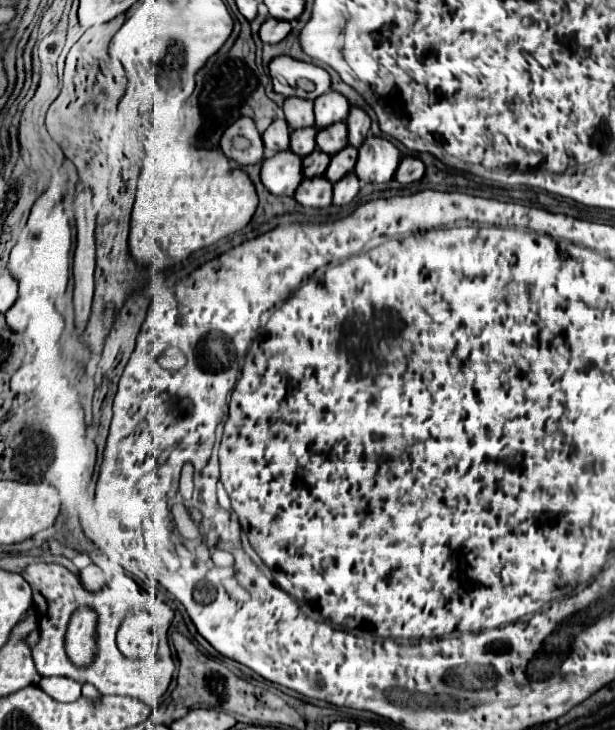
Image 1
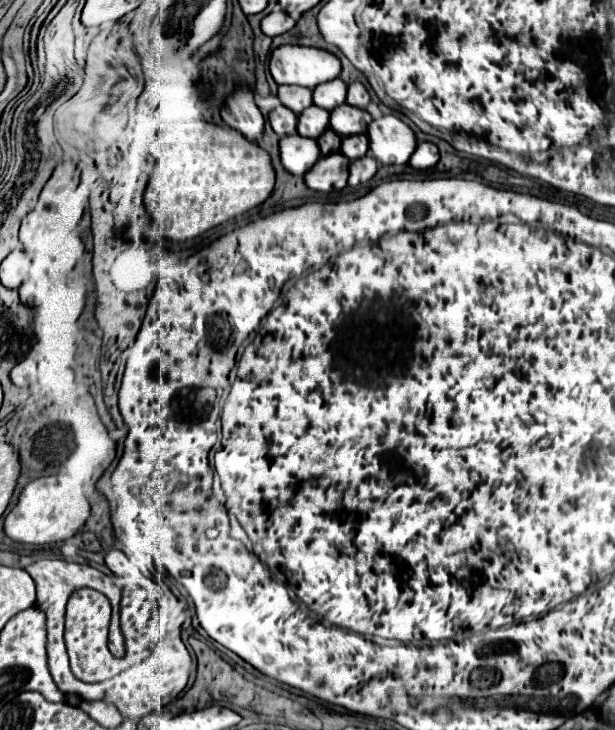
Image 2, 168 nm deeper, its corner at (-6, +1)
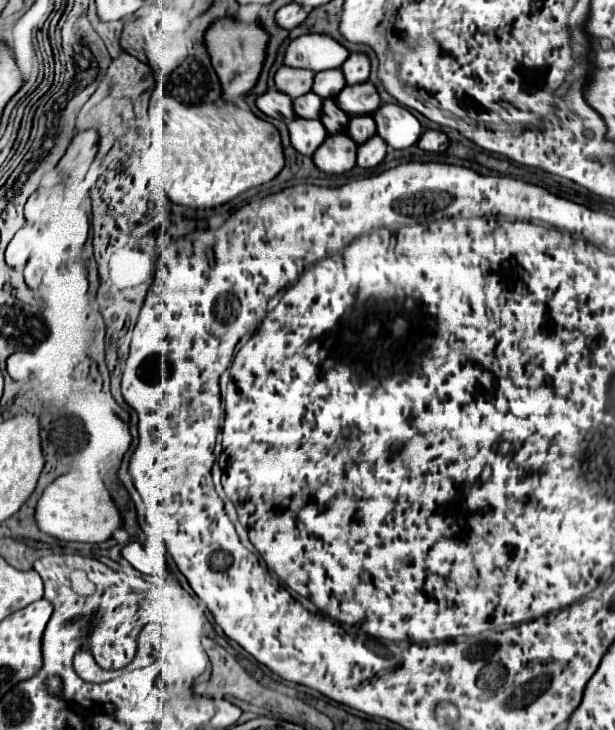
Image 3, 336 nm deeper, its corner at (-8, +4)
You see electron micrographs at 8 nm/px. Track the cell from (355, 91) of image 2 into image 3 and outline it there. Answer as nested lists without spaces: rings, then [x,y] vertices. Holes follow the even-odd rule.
[[[353,51],[347,61],[343,63],[343,73],[347,79],[347,85],[355,85],[355,83],[363,83],[369,79],[371,73],[371,59],[365,53],[357,53]]]

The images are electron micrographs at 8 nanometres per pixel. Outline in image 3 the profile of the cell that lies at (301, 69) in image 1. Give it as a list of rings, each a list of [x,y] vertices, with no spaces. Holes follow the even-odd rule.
[[[307,33],[291,41],[283,65],[303,67],[317,73],[325,69],[339,69],[347,57],[347,47],[343,47],[337,39],[323,33]]]

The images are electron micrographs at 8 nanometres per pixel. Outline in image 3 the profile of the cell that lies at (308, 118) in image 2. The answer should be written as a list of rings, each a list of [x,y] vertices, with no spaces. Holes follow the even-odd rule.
[[[309,91],[301,97],[297,97],[293,101],[293,109],[299,117],[303,119],[319,119],[319,113],[321,113],[321,107],[323,107],[323,101],[317,97],[317,93]]]

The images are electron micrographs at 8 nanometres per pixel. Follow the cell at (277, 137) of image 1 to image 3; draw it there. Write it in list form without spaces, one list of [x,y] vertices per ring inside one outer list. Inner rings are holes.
[[[273,89],[263,93],[261,97],[257,97],[257,107],[273,119],[283,119],[283,121],[291,121],[295,119],[295,111],[293,111],[293,99],[287,97],[285,93]]]

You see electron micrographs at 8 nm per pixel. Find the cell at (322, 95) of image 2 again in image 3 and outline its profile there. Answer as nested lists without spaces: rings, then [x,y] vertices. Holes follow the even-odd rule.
[[[327,69],[327,71],[319,71],[315,75],[315,83],[313,83],[313,91],[321,97],[321,99],[327,99],[327,97],[335,97],[343,91],[345,87],[345,75],[341,69]]]

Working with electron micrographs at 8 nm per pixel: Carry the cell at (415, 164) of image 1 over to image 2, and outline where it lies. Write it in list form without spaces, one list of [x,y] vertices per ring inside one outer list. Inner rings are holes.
[[[429,142],[417,144],[417,150],[413,152],[413,156],[411,156],[411,160],[409,160],[409,164],[411,164],[415,170],[433,168],[437,162],[439,162],[437,146],[435,146],[435,144],[429,144]]]

